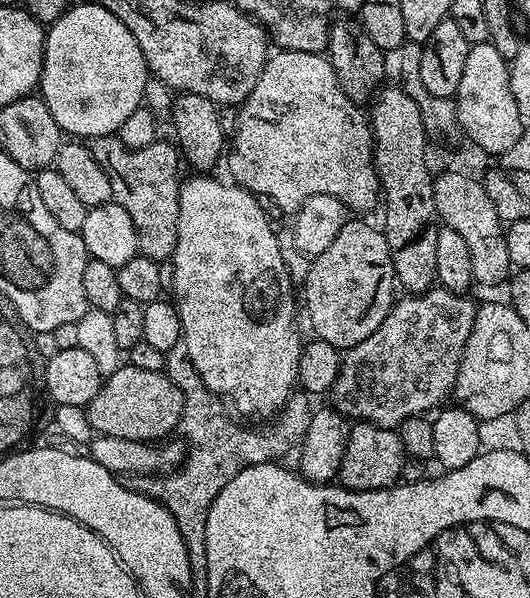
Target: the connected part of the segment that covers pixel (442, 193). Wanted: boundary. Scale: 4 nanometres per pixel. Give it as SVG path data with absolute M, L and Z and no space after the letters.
M449 170L443 172L443 176L439 175L434 181L434 197L436 198L439 221L445 227L456 230L456 234L460 234L460 238L464 238L464 242L468 246L468 254L472 254L474 278L479 285L482 283L486 288L494 288L497 284L502 283L505 285L511 279L512 265L508 258L508 242L504 231L504 221L496 214L496 206L488 198L483 181L472 176L462 176L458 172Z

